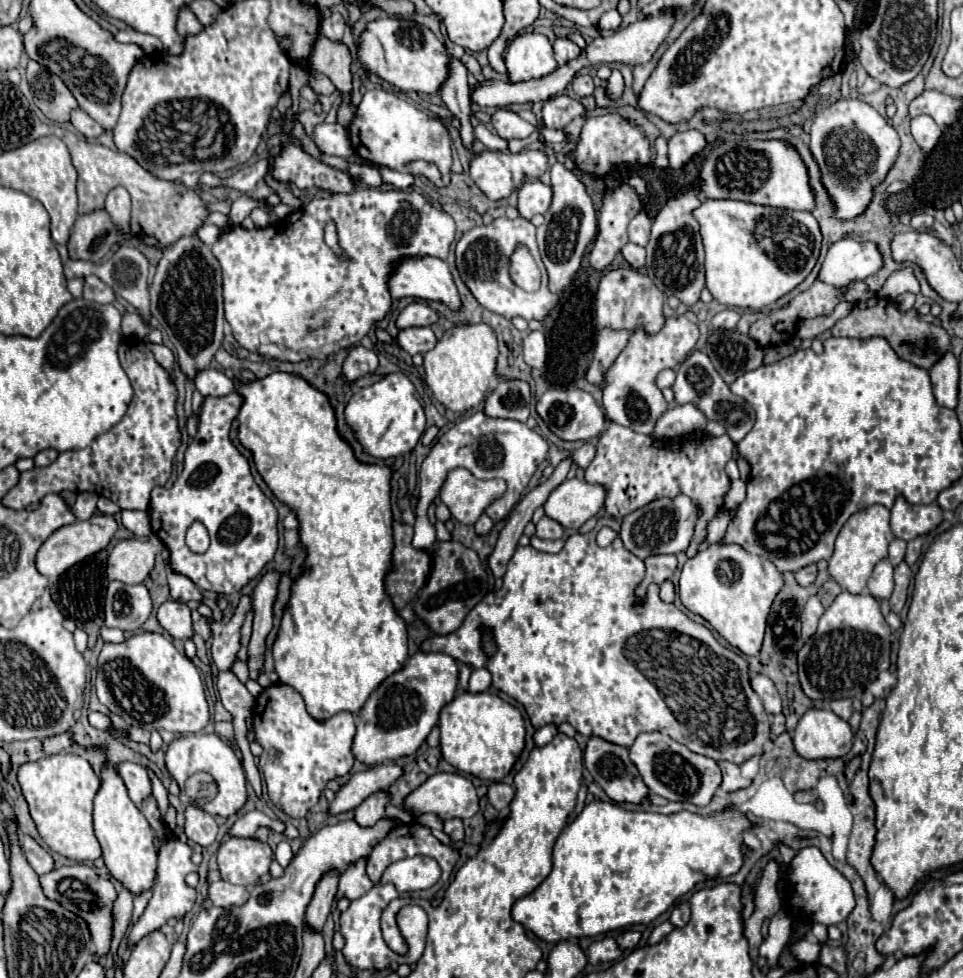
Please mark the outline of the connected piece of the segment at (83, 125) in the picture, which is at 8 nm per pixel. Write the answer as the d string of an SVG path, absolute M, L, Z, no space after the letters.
M74 109L74 111L70 113L70 123L72 123L84 137L88 137L88 139L96 139L96 137L100 137L100 135L104 133L102 125L96 123L96 121L94 121L88 113L84 113L82 109Z

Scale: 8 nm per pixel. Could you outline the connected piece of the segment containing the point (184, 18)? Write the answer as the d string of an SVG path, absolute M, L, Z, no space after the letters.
M182 7L178 11L178 19L176 19L176 31L186 37L186 35L192 35L192 33L200 33L202 25L196 21L194 13L188 9L188 7Z

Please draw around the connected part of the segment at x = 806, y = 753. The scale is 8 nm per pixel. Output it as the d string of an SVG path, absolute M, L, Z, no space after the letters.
M810 709L794 731L794 749L804 759L838 759L852 749L850 725L832 711Z

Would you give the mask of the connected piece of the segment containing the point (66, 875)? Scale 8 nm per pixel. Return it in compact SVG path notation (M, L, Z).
M82 863L52 869L50 873L40 877L40 883L42 883L46 897L58 901L68 911L88 921L88 927L92 929L92 941L96 947L96 955L106 955L110 951L110 939L112 939L112 901L116 899L114 885L108 879L100 877L92 867L82 865Z

